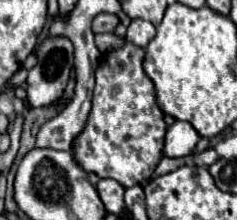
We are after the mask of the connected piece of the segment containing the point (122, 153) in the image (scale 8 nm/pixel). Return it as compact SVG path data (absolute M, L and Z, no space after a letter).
M134 44L112 50L100 58L96 68L96 86L92 112L80 136L74 140L74 158L98 178L112 178L124 188L150 180L162 158L164 112L156 106L154 84L142 68L144 50Z

